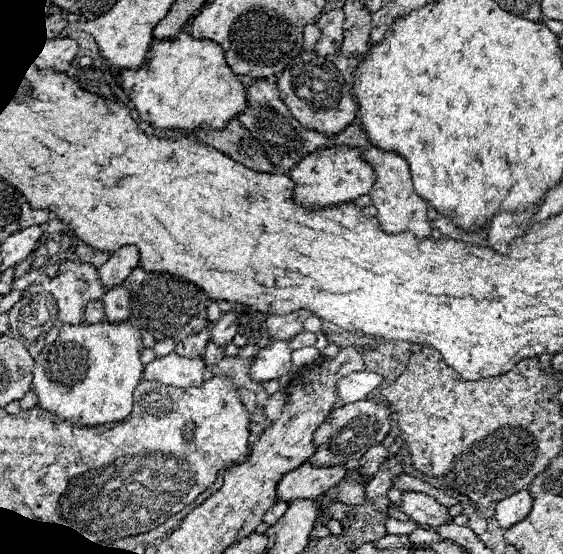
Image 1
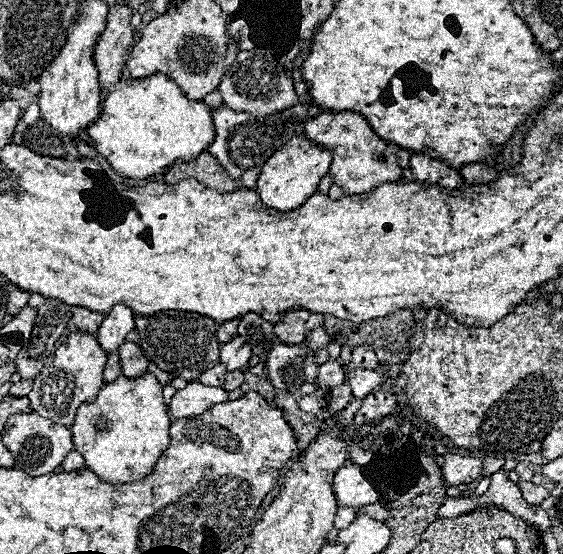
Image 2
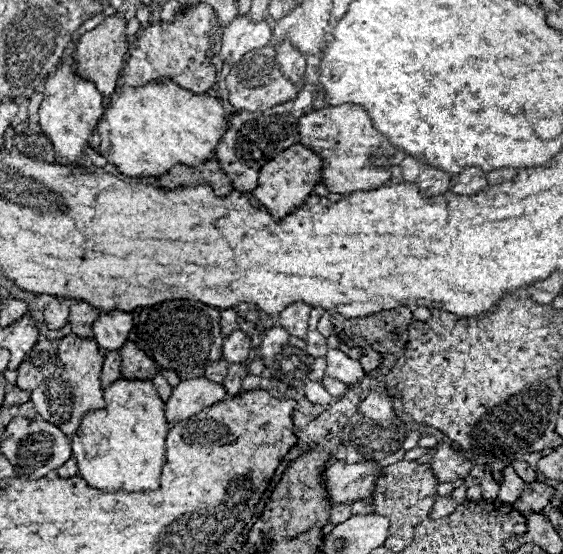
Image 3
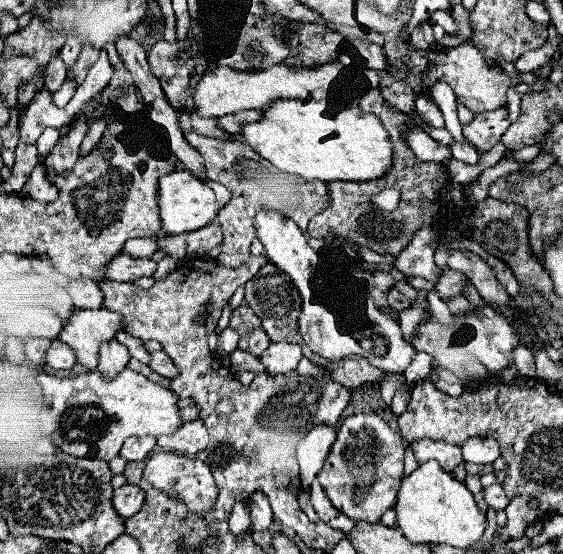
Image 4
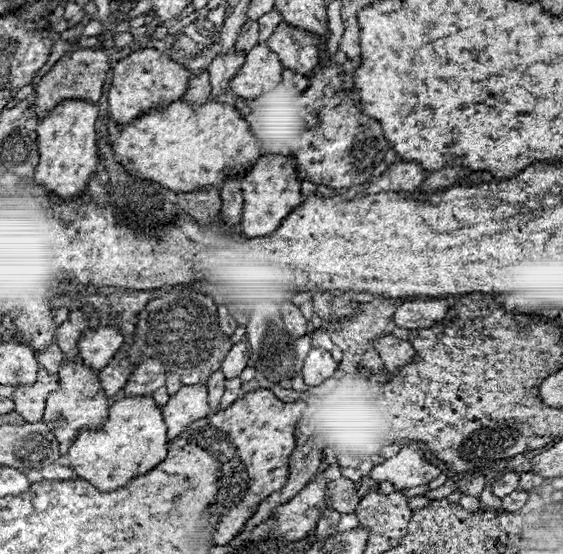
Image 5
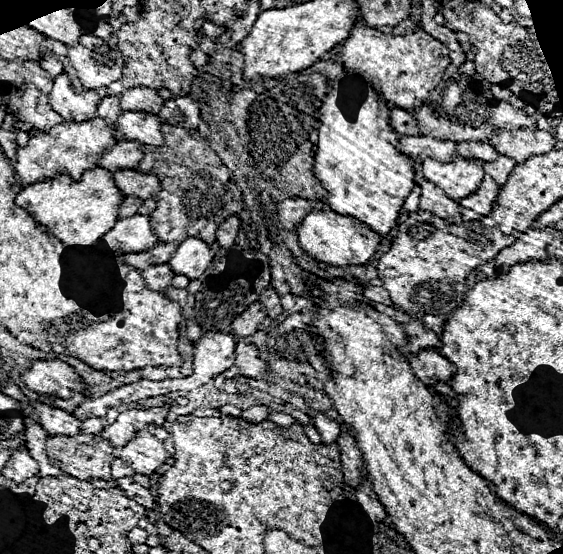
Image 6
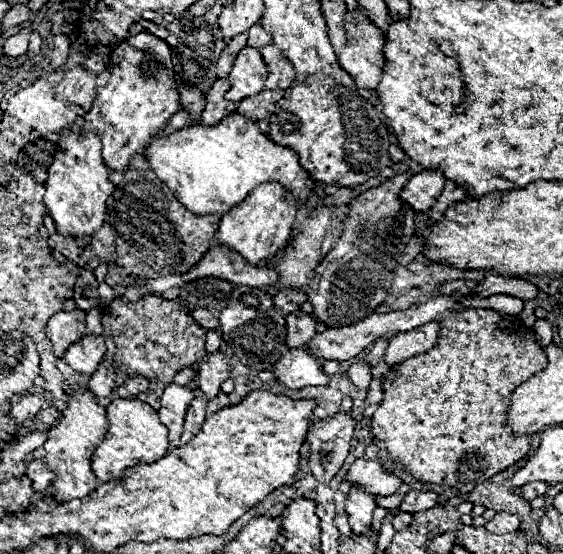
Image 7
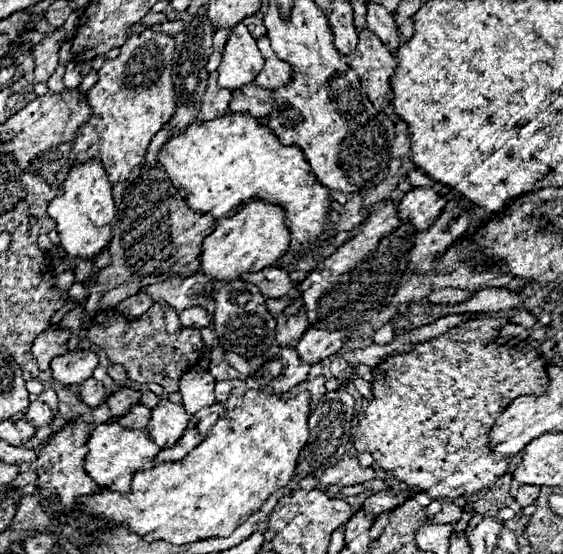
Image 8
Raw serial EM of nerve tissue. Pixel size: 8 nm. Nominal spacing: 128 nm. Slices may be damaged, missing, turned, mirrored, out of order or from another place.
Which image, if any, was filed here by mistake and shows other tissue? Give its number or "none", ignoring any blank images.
4

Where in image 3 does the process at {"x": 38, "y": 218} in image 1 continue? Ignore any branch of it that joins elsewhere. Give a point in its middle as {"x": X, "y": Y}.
{"x": 13, "y": 309}

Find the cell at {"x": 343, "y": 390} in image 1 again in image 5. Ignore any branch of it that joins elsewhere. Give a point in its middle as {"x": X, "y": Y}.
{"x": 320, "y": 365}

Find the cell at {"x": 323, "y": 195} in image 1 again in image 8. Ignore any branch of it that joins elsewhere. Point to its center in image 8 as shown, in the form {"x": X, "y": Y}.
{"x": 254, "y": 240}

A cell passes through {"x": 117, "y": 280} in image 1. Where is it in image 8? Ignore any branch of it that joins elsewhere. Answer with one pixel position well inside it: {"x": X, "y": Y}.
{"x": 75, "y": 368}

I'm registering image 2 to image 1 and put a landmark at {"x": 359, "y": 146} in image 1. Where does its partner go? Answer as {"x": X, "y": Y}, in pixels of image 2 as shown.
{"x": 313, "y": 124}

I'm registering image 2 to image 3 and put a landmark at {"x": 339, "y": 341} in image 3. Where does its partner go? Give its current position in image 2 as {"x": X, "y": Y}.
{"x": 335, "y": 345}

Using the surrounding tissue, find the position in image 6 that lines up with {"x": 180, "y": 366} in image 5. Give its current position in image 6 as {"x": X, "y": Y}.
{"x": 173, "y": 207}

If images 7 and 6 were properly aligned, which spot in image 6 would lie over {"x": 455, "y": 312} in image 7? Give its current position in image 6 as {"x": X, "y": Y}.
{"x": 319, "y": 443}

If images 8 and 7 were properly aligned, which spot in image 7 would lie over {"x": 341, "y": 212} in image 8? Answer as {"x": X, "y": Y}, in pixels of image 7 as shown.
{"x": 337, "y": 203}

